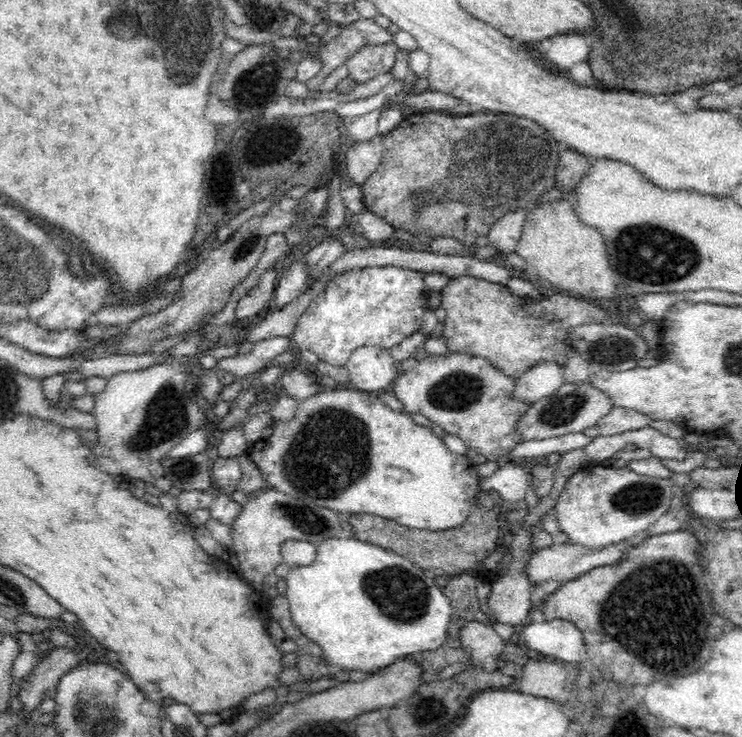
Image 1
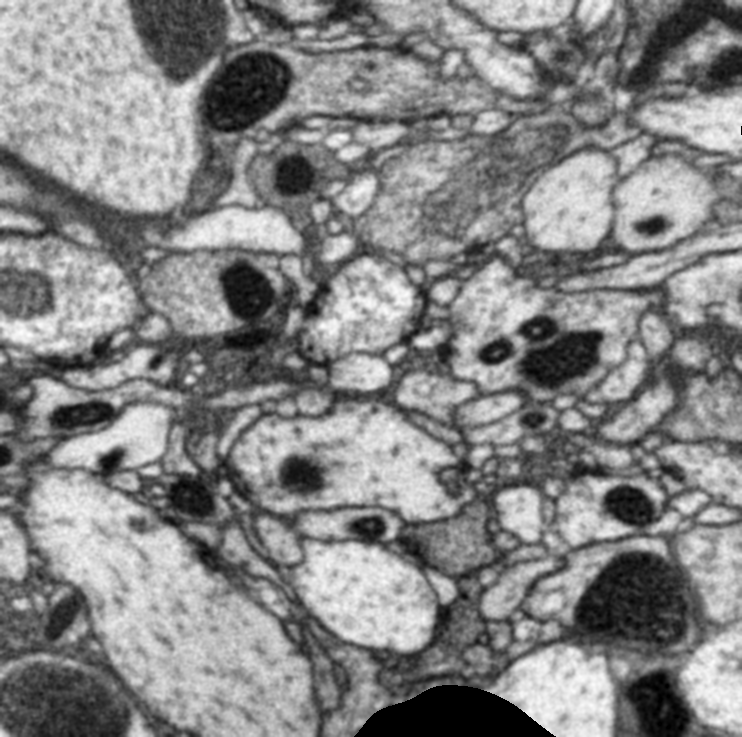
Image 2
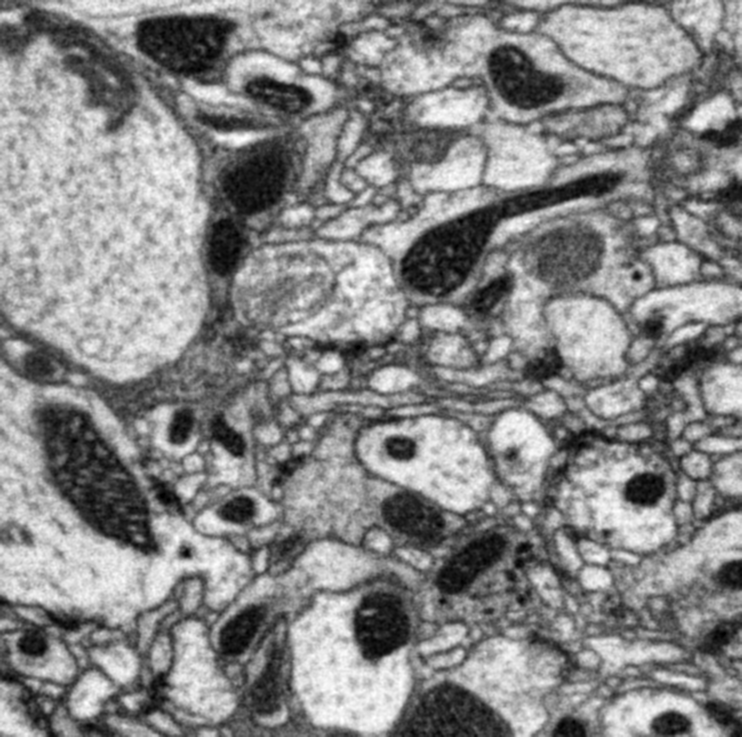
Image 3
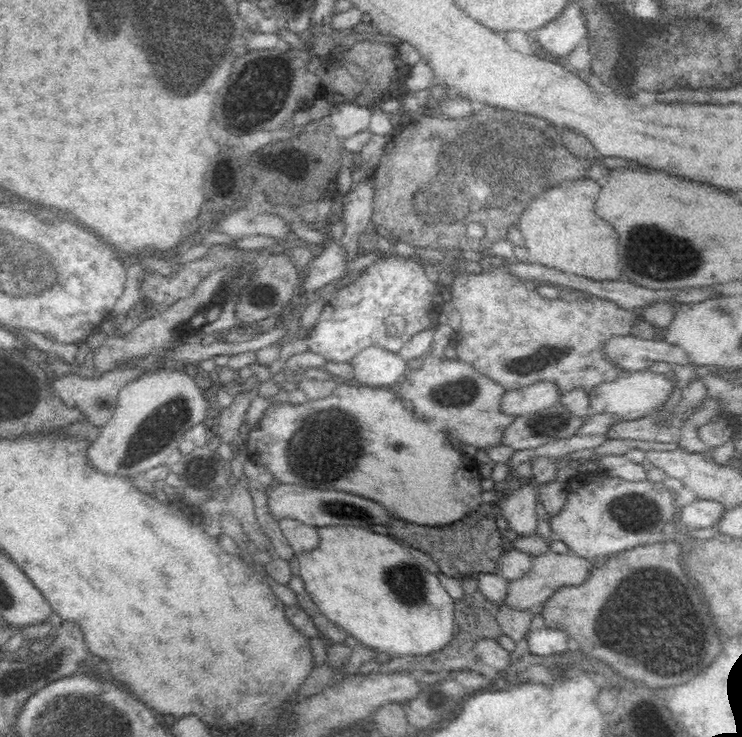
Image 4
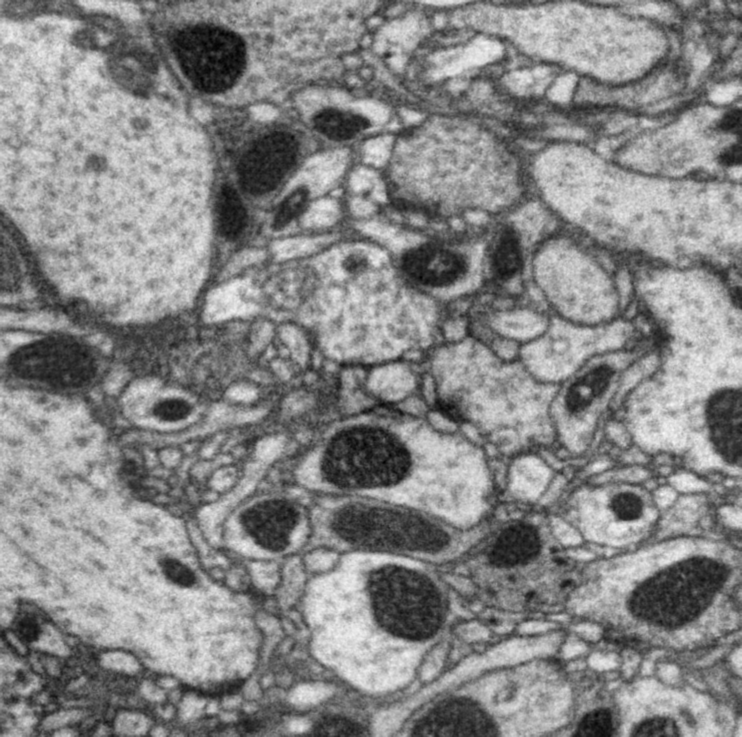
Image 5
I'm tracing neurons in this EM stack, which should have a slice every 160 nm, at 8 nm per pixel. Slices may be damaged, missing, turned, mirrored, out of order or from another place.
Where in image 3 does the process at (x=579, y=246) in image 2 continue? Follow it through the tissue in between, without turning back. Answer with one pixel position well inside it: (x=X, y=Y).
(x=592, y=339)

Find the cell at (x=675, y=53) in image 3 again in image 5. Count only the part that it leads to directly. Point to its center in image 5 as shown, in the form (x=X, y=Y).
(x=596, y=41)

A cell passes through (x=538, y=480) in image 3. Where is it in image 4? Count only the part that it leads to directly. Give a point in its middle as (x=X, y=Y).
(x=520, y=512)

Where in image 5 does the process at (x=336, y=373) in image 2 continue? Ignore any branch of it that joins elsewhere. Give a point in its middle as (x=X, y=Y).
(x=393, y=382)

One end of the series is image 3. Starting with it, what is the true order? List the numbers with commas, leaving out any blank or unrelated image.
3, 5, 1, 4, 2

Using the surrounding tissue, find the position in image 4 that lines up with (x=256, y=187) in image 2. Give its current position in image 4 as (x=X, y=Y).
(x=270, y=188)

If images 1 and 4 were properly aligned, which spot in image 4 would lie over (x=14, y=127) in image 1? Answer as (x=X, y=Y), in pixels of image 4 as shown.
(x=3, y=137)

